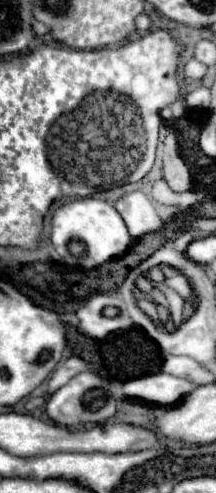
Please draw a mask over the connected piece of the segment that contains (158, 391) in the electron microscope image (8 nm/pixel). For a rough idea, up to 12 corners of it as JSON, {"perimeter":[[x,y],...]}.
{"perimeter":[[159,372],[127,380],[121,390],[173,406],[193,390],[189,380]]}

